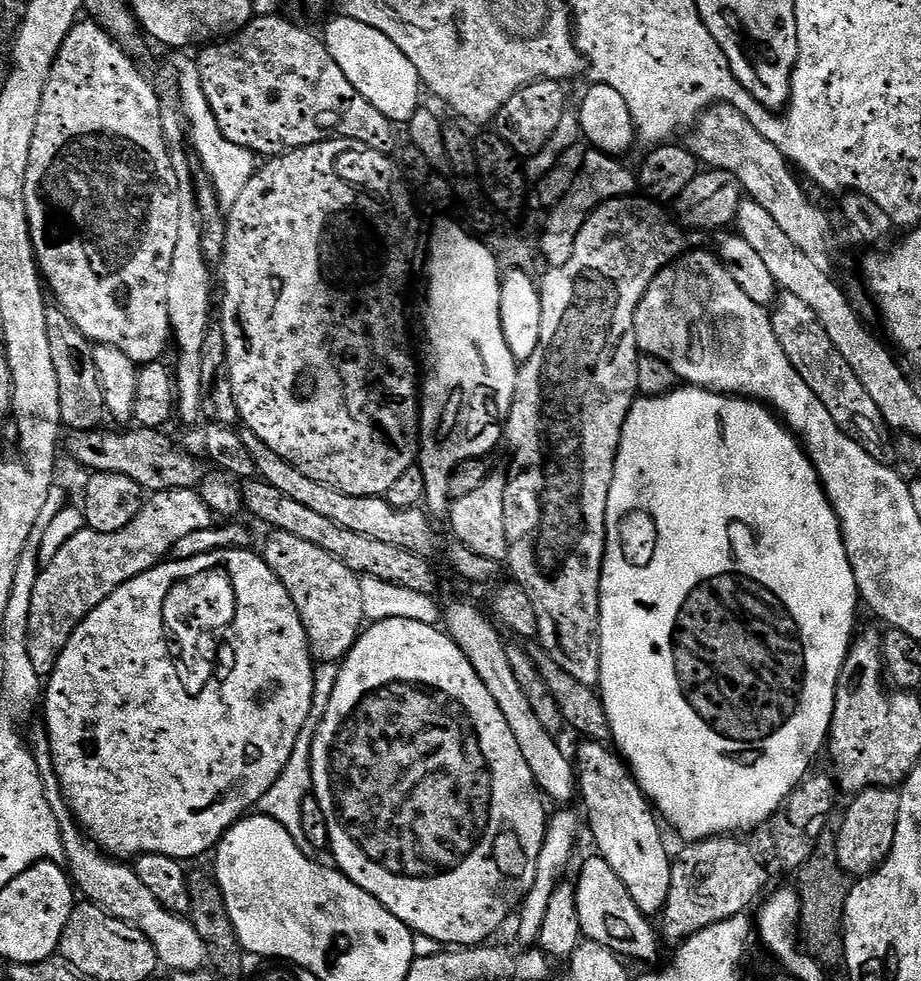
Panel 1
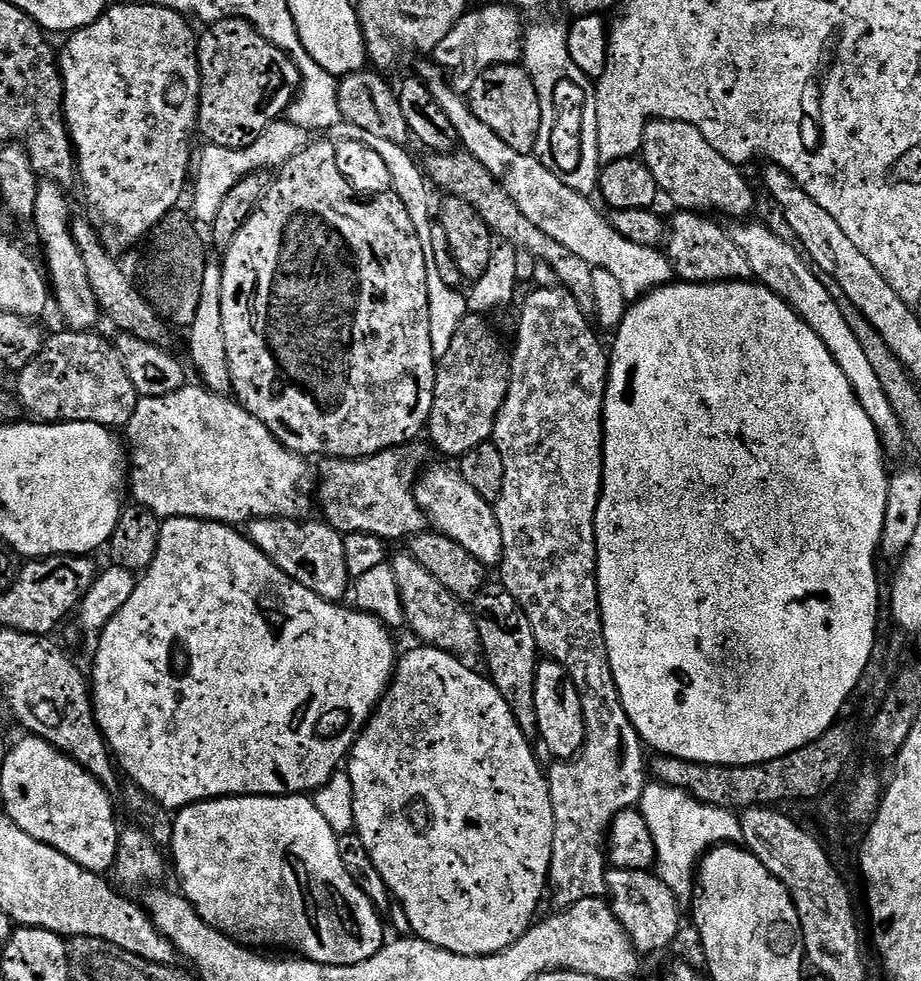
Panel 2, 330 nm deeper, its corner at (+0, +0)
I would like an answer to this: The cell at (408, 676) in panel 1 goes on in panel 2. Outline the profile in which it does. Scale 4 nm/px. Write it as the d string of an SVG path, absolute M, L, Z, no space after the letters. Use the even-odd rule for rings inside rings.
M415 646L408 653L401 655L397 659L396 667L392 673L392 680L389 684L384 696L380 699L380 704L368 719L368 724L360 731L360 737L356 739L356 744L352 747L352 751L346 761L346 771L350 778L350 786L354 786L354 829L356 835L362 838L362 842L366 842L366 850L370 850L370 858L374 858L374 866L378 870L378 874L382 874L382 878L386 882L389 893L394 900L402 904L407 918L410 920L412 927L411 935L418 940L425 940L434 946L438 946L442 950L450 950L454 954L462 954L463 956L493 956L495 952L506 950L514 942L518 942L518 938L522 938L528 933L534 921L537 919L536 911L540 908L540 899L545 899L546 889L548 887L548 871L550 870L550 854L554 846L554 810L550 802L550 790L548 789L548 778L545 769L540 769L540 764L536 761L536 756L532 753L529 737L518 726L518 722L514 718L514 714L510 714L510 706L506 706L506 698L502 698L502 694L498 694L498 690L492 685L491 679L487 675L475 672L472 668L467 668L465 661L458 656L452 656L449 652L443 652L437 648L427 646Z

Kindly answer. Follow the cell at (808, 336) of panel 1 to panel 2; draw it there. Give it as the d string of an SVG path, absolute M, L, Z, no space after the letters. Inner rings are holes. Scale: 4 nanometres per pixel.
M683 210L675 213L677 216L667 225L666 255L672 264L672 271L681 281L690 284L722 284L734 280L745 282L753 279L750 262L746 260L746 254L738 250L731 231L727 227L715 224L713 217L698 212L686 212Z

